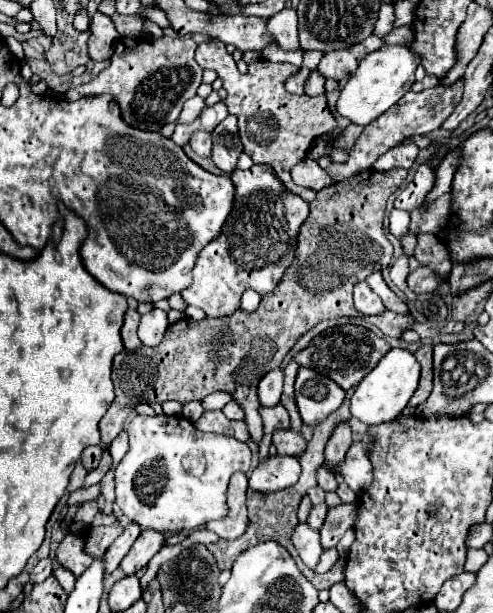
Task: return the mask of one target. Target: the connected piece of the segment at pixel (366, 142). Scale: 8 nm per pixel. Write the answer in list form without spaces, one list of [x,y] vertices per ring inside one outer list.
[[[461,79],[449,87],[437,85],[433,89],[421,91],[421,93],[413,93],[413,91],[405,93],[397,105],[393,105],[387,113],[377,117],[377,121],[373,121],[365,127],[363,135],[357,139],[355,147],[349,151],[349,161],[343,165],[331,165],[327,169],[327,173],[333,177],[333,181],[343,181],[351,175],[371,169],[371,165],[377,161],[377,157],[387,153],[391,147],[395,147],[401,139],[411,137],[411,135],[425,135],[425,133],[431,133],[433,129],[441,127],[441,123],[455,111],[457,103],[461,101],[461,93],[463,93]]]

